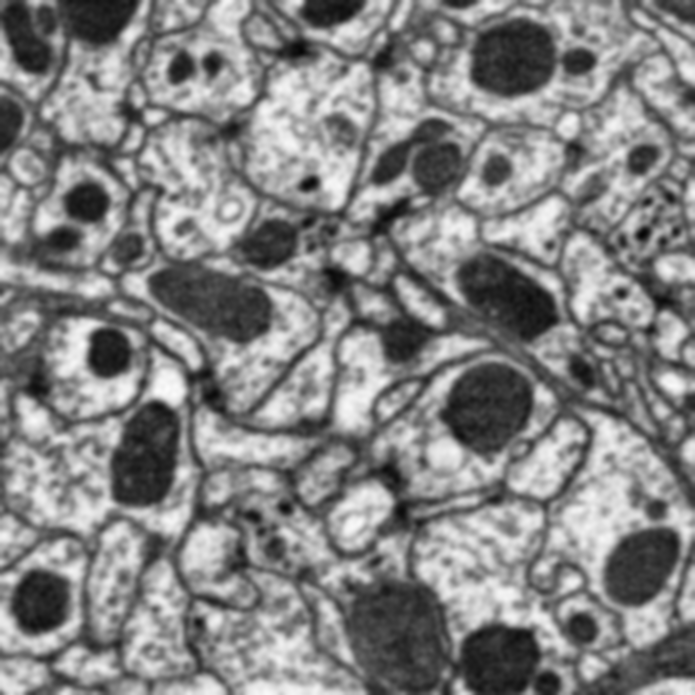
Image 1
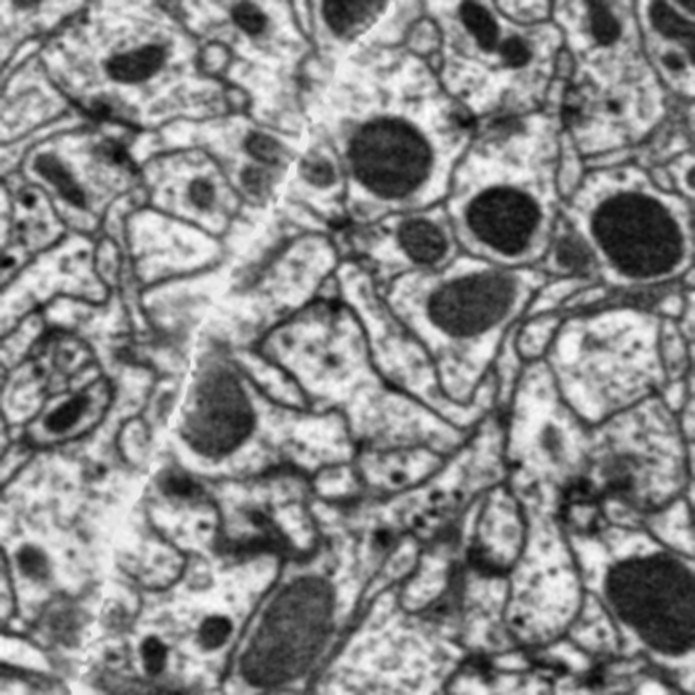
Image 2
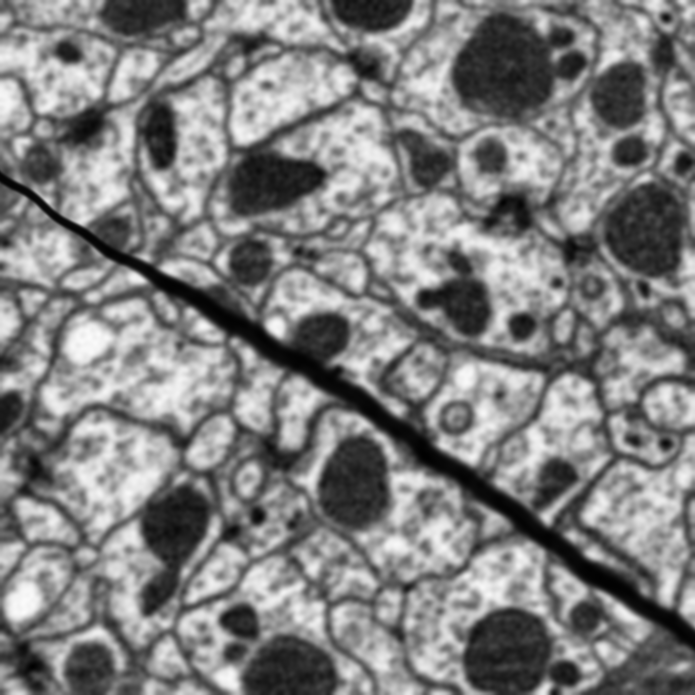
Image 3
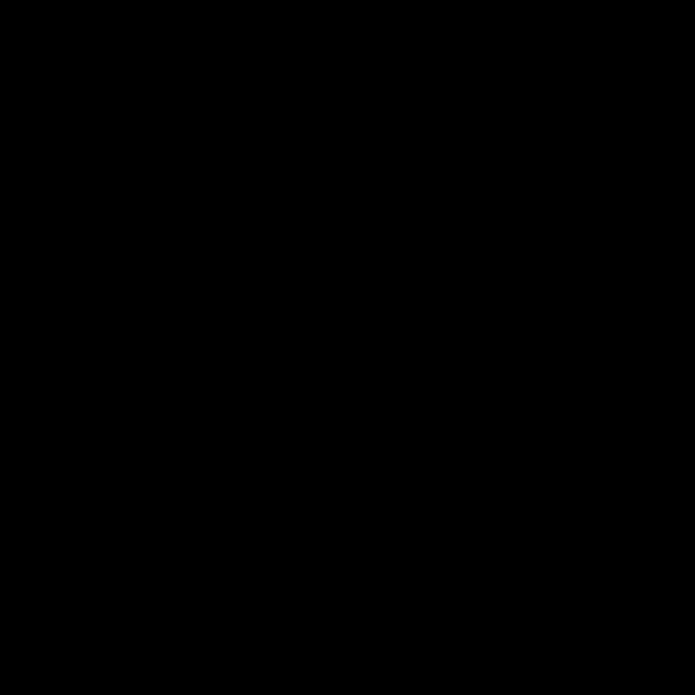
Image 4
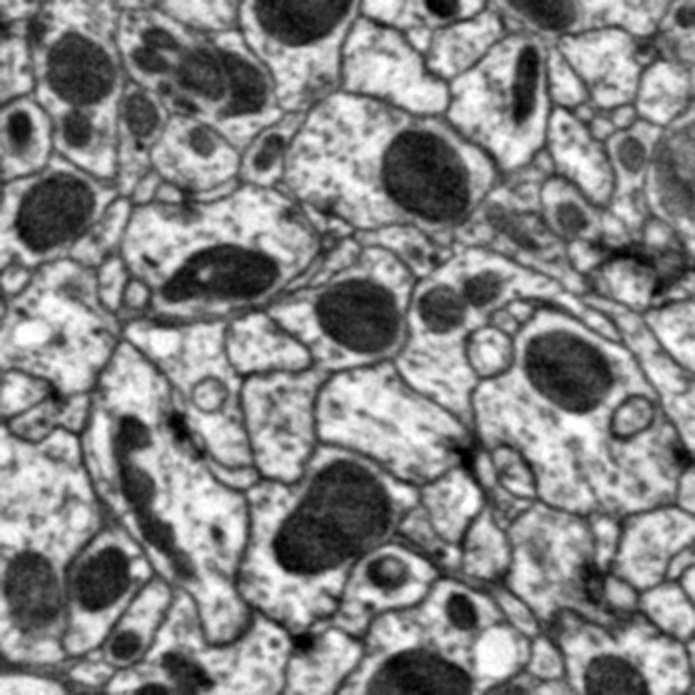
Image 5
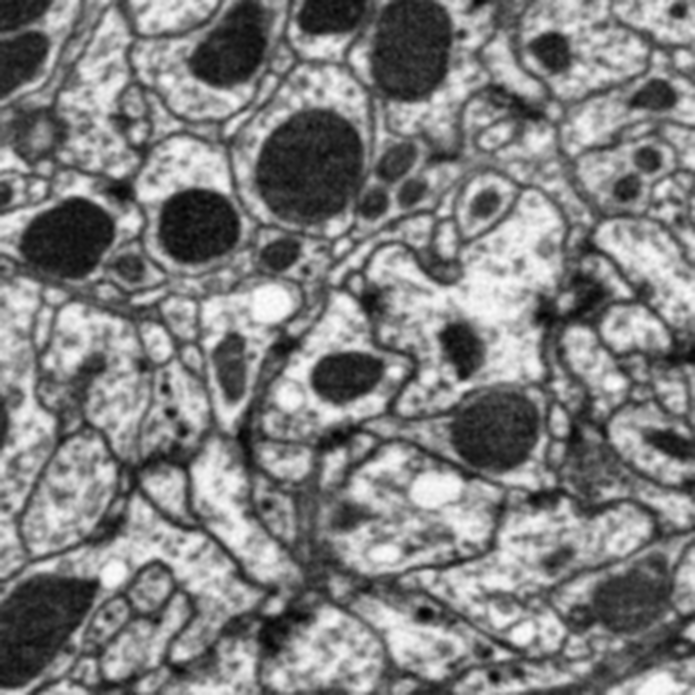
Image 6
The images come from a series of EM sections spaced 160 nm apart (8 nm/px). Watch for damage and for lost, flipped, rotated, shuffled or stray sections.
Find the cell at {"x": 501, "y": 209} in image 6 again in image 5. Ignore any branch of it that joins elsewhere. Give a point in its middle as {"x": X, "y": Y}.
{"x": 194, "y": 157}

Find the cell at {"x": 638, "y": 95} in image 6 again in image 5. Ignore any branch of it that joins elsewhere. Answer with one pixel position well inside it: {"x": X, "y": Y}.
{"x": 14, "y": 79}

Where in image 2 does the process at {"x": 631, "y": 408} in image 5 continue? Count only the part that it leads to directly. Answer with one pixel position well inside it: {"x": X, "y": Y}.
{"x": 553, "y": 459}

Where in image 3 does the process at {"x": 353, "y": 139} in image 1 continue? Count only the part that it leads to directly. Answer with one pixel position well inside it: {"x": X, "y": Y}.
{"x": 299, "y": 83}

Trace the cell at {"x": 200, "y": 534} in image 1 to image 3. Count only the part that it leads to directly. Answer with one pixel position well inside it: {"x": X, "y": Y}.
{"x": 225, "y": 564}

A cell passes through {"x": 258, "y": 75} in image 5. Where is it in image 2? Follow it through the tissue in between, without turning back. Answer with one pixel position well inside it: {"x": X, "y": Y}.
{"x": 125, "y": 58}

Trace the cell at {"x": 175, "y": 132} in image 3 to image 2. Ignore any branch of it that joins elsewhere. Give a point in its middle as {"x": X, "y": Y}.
{"x": 504, "y": 198}

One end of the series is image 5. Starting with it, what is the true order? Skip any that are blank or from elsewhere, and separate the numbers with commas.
5, 3, 1, 2, 6

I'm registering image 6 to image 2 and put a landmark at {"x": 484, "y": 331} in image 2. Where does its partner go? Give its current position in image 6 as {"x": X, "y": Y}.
{"x": 211, "y": 335}

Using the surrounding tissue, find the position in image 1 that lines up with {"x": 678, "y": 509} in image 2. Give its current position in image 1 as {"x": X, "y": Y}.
{"x": 20, "y": 518}

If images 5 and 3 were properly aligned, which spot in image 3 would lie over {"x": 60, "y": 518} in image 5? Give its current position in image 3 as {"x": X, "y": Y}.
{"x": 621, "y": 541}

